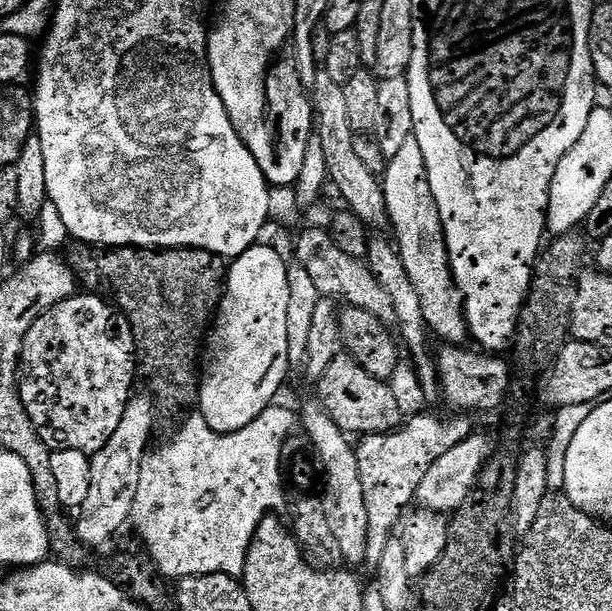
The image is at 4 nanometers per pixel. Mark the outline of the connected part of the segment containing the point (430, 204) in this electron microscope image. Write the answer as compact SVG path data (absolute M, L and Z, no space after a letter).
M413 135L404 142L400 152L387 161L382 181L387 219L396 232L394 240L404 262L404 270L408 270L412 286L416 286L416 294L420 294L420 310L424 310L427 329L435 337L443 336L446 344L465 345L468 340L466 305L462 291L450 273L450 255L443 223L440 222L439 207L432 198L424 156Z

